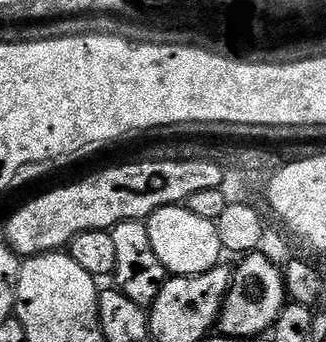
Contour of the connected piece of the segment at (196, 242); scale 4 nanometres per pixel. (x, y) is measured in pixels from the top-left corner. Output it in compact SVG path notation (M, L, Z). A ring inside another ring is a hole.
M172 205L157 209L147 216L145 222L149 229L149 241L153 241L153 253L161 257L161 265L165 265L172 276L200 275L220 266L222 259L219 258L224 258L225 252L213 221L196 217L185 205Z

